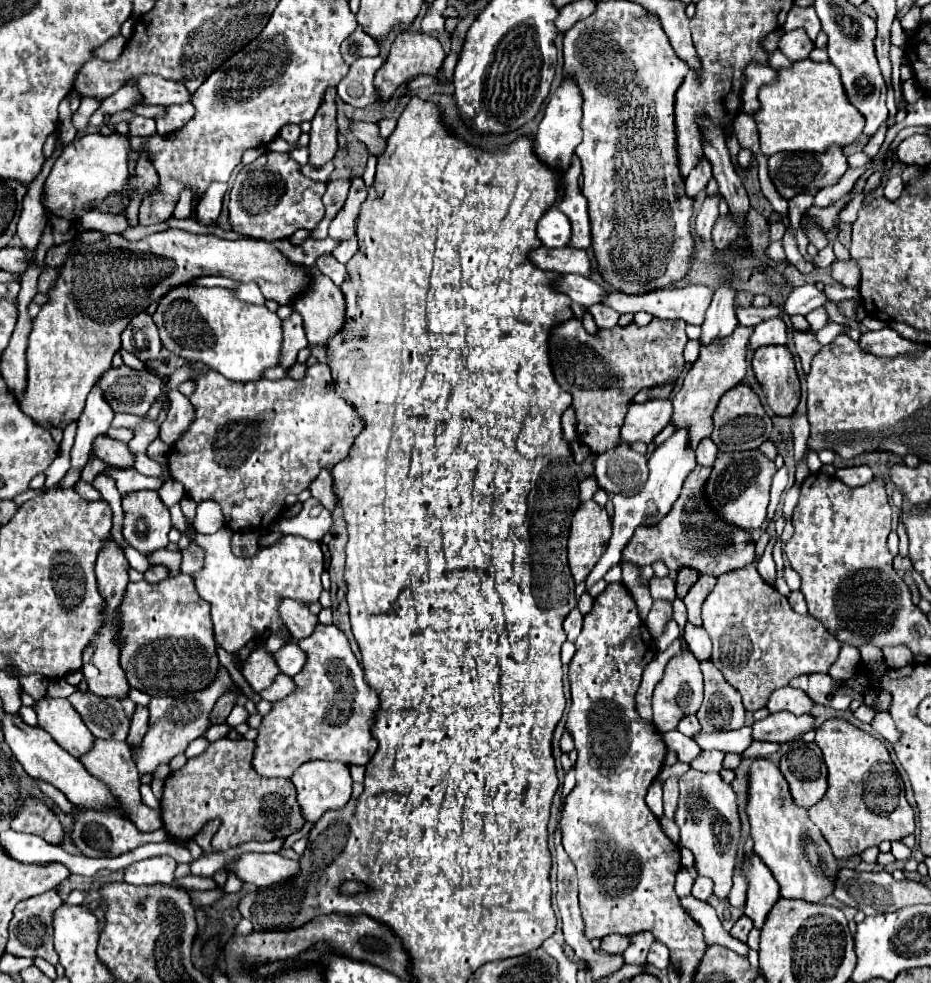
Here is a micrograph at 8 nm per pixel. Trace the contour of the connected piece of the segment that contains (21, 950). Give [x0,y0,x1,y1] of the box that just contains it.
[6,891,62,965]

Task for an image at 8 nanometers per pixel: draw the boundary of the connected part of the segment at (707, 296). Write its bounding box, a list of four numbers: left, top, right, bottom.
[602,285,712,325]

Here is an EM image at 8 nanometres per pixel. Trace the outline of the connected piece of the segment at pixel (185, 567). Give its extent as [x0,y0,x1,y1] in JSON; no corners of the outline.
[180,543,204,575]

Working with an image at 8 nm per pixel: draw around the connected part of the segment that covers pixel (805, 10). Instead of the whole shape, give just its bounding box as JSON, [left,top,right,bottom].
[783,6,821,43]

